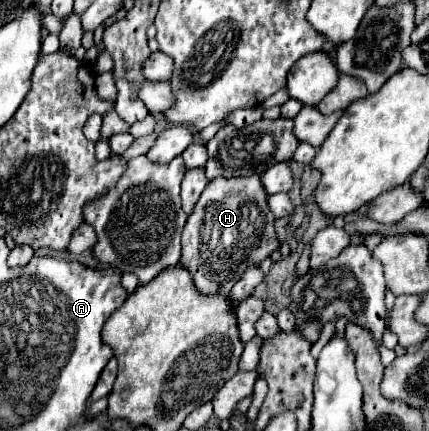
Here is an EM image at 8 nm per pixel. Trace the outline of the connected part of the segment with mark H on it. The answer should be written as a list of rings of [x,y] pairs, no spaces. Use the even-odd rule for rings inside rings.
[[[260,174],[242,176],[242,178],[220,178],[218,176],[212,182],[208,182],[208,186],[202,192],[200,200],[196,202],[192,214],[188,216],[188,222],[182,230],[180,262],[184,266],[188,266],[192,278],[194,278],[194,284],[200,292],[230,294],[234,282],[238,280],[238,274],[242,274],[242,266],[248,266],[246,262],[250,258],[252,258],[252,262],[262,262],[278,248],[280,248],[280,242],[278,242],[276,230],[274,230],[274,214],[268,208],[268,194],[260,182]]]

